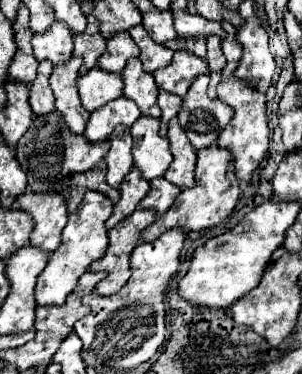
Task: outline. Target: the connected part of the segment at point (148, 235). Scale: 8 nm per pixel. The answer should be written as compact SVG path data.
M218 145L204 147L198 153L198 163L196 163L196 185L190 189L182 189L180 195L176 197L174 205L160 215L146 231L142 231L144 241L154 241L158 239L168 227L182 227L184 231L200 231L218 225L224 221L236 207L238 197L240 197L240 181L236 179L234 173L234 157L228 149L222 149Z

